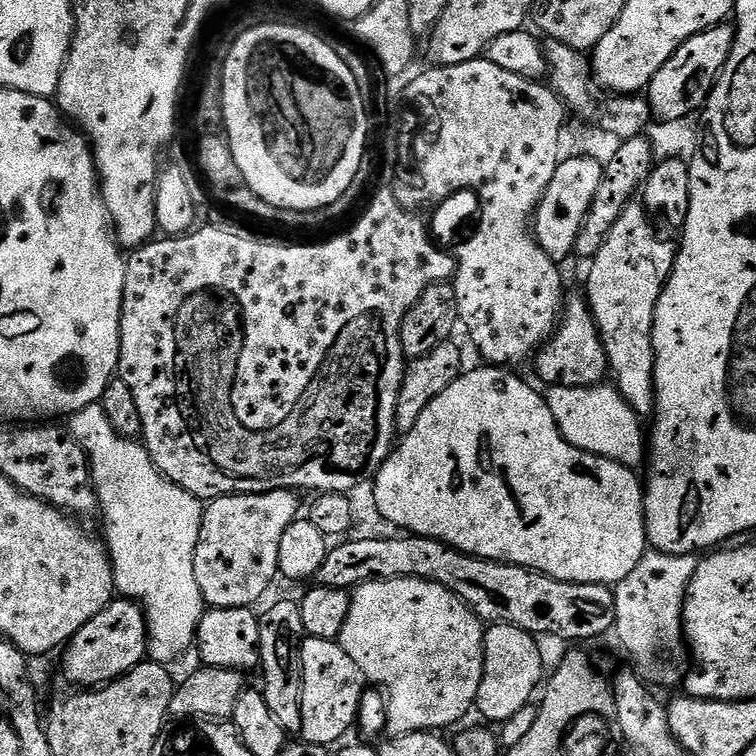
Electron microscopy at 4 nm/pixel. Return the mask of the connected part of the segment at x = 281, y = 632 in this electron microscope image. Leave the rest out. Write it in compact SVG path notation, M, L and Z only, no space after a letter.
M295 599L280 600L260 616L260 666L264 672L262 691L270 714L278 718L282 730L299 734L302 730L302 686L300 685L300 645L304 643L300 605Z

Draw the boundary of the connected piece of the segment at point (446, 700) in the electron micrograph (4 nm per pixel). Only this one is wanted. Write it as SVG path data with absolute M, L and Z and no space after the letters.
M394 578L393 580L371 580L365 584L358 585L350 592L350 612L346 614L346 624L342 626L342 634L338 643L344 647L346 654L354 658L354 666L362 670L365 681L369 685L379 686L386 693L388 704L387 735L392 738L408 738L413 733L431 733L433 730L448 728L456 724L469 711L473 711L478 694L478 686L482 686L482 674L484 673L484 634L485 625L472 613L465 604L450 590L438 586L429 580L418 578Z

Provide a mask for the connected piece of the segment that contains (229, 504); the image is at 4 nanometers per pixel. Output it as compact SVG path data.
M291 488L286 490L270 490L269 492L237 492L235 496L220 496L217 500L207 501L202 526L198 530L198 546L194 546L194 578L198 582L198 590L202 594L208 608L252 608L268 592L272 579L277 579L280 567L278 566L278 545L282 542L282 534L301 515L301 497Z

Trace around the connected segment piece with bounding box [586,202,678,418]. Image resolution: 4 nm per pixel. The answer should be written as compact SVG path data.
M640 202L624 205L618 222L602 242L602 250L592 257L586 299L606 350L608 371L614 386L630 402L641 418L653 415L656 407L654 386L654 310L676 261L677 245L656 233L653 217Z

